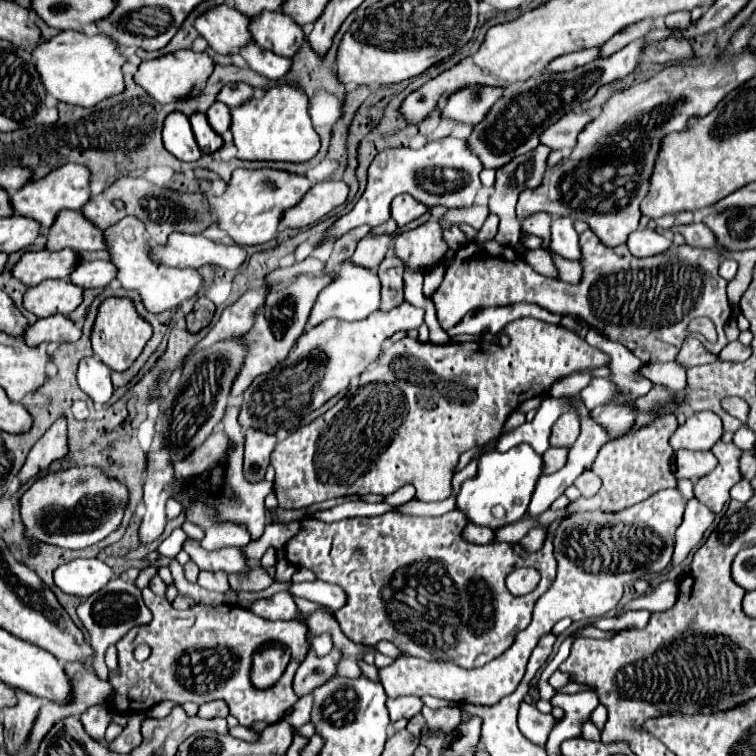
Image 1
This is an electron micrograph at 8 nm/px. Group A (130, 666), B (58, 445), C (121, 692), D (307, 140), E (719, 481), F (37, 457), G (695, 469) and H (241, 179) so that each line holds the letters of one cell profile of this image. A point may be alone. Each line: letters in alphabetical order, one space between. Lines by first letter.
A C
B F
D
E
G
H

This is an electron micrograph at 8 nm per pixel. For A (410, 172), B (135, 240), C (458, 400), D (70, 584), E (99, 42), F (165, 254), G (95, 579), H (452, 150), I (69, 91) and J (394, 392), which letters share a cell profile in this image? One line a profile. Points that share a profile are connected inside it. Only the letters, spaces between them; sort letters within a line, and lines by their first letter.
A H
B
C J
D G
E I
F

